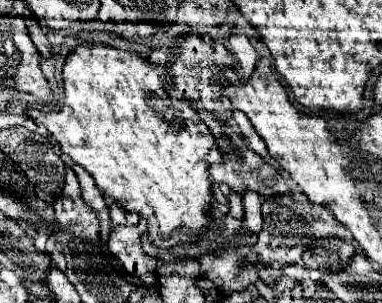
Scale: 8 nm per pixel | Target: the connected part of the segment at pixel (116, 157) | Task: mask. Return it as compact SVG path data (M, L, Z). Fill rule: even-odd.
M78 40L74 52L66 56L62 76L64 106L54 112L26 108L26 114L46 126L60 144L62 152L80 164L96 180L100 190L114 200L122 200L126 210L148 218L148 234L156 246L170 248L182 242L194 242L194 232L208 224L212 210L208 164L220 162L222 158L214 136L200 120L198 112L192 110L192 104L184 98L170 98L144 90L144 58L136 52L118 50L90 40Z

